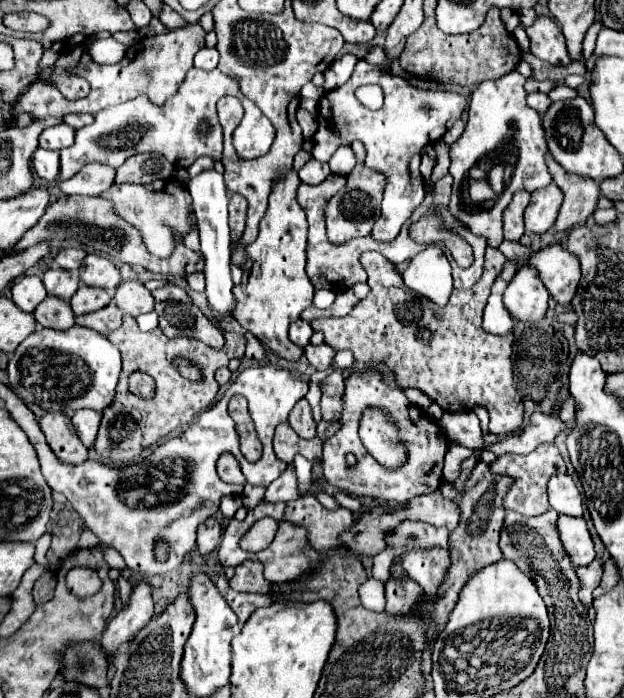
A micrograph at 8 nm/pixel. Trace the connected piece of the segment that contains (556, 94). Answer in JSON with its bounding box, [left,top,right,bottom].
[548,85,576,101]

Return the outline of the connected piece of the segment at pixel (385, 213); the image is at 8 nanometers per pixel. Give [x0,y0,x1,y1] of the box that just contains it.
[312,61,466,243]

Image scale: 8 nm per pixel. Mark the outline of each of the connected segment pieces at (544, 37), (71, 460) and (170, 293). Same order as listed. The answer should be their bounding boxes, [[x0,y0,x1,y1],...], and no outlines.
[[526,17,568,65],[40,413,88,465],[152,285,192,303]]

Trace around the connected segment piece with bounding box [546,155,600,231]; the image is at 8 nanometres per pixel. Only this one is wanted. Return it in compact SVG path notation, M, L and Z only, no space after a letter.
M550 155L546 157L546 163L556 185L564 193L564 203L560 207L554 227L558 231L564 231L572 229L574 225L582 225L588 219L588 215L592 215L592 211L596 209L596 201L600 195L598 185L588 177L578 177L564 171Z

